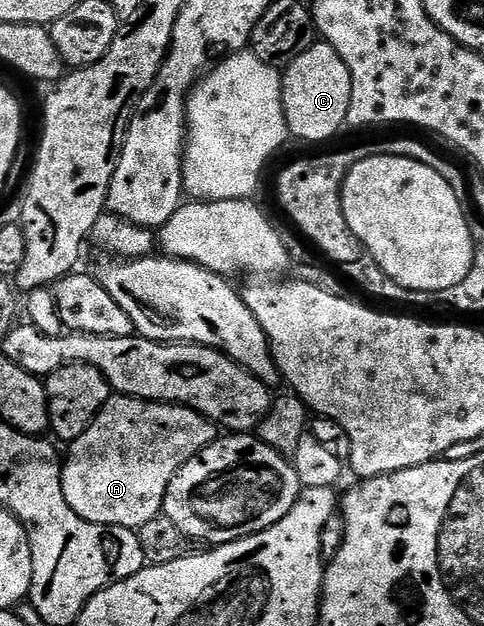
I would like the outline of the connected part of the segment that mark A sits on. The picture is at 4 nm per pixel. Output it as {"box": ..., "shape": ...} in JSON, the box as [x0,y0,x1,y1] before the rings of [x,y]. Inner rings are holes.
{"box":[62,395,217,531],"shape":[[[123,395],[109,396],[108,402],[101,407],[100,413],[90,423],[90,427],[77,441],[73,441],[67,446],[68,457],[66,453],[62,461],[62,491],[66,495],[66,503],[70,503],[70,507],[74,512],[90,523],[126,527],[127,529],[135,529],[138,531],[143,525],[150,523],[150,519],[161,516],[164,507],[164,496],[176,472],[178,472],[195,453],[201,453],[209,443],[216,440],[217,436],[217,426],[213,425],[208,418],[203,417],[201,413],[195,413],[195,411],[188,408],[187,405],[170,405],[159,401],[143,401],[140,397],[126,397]]]}

